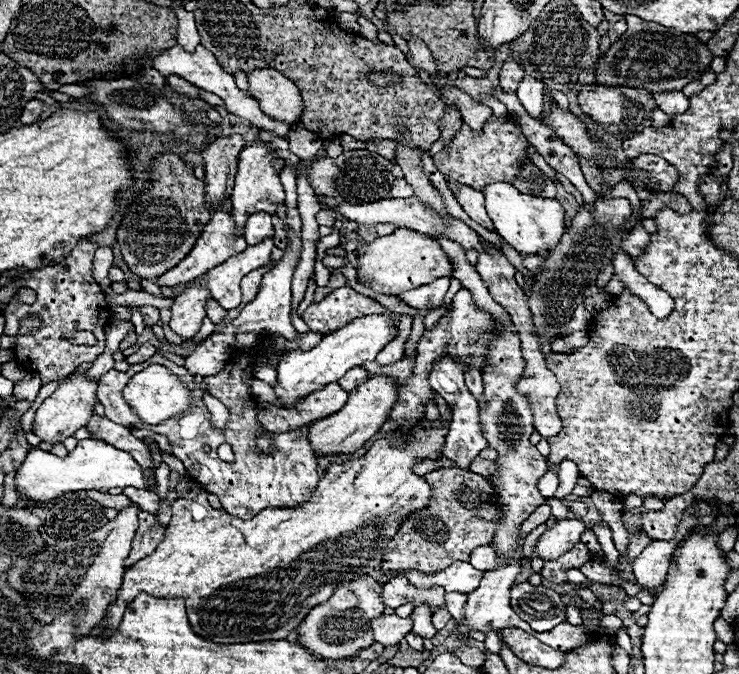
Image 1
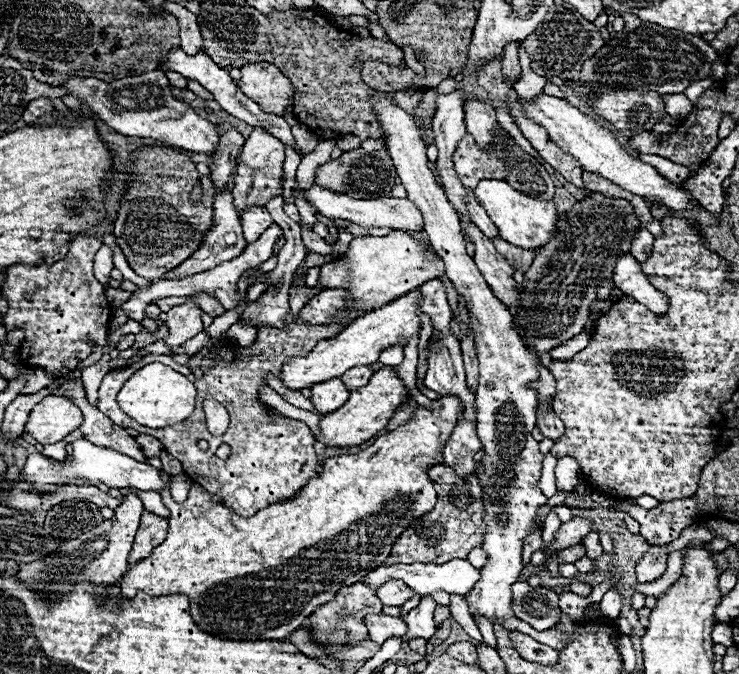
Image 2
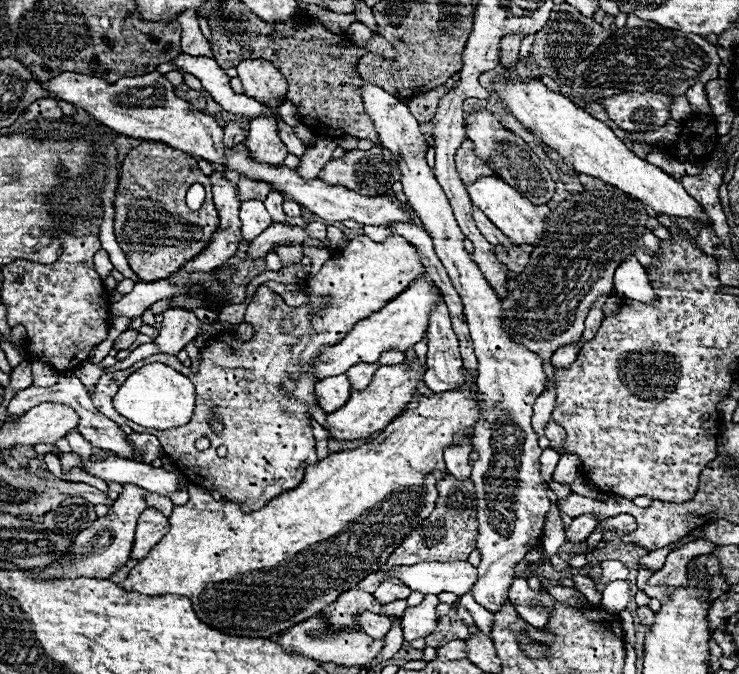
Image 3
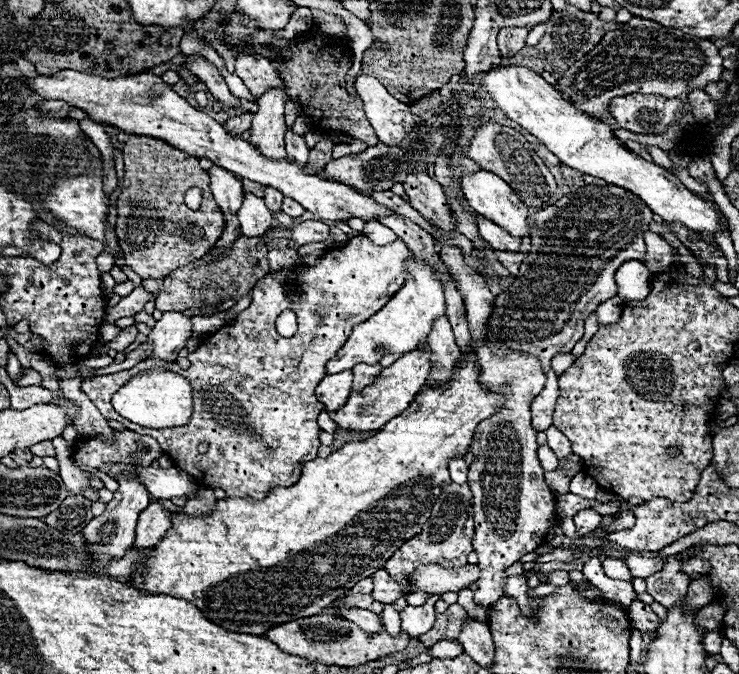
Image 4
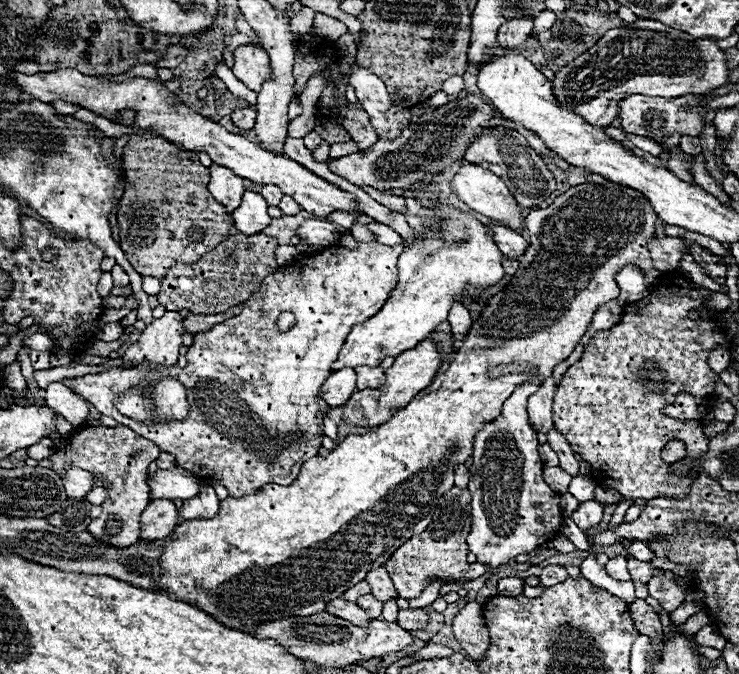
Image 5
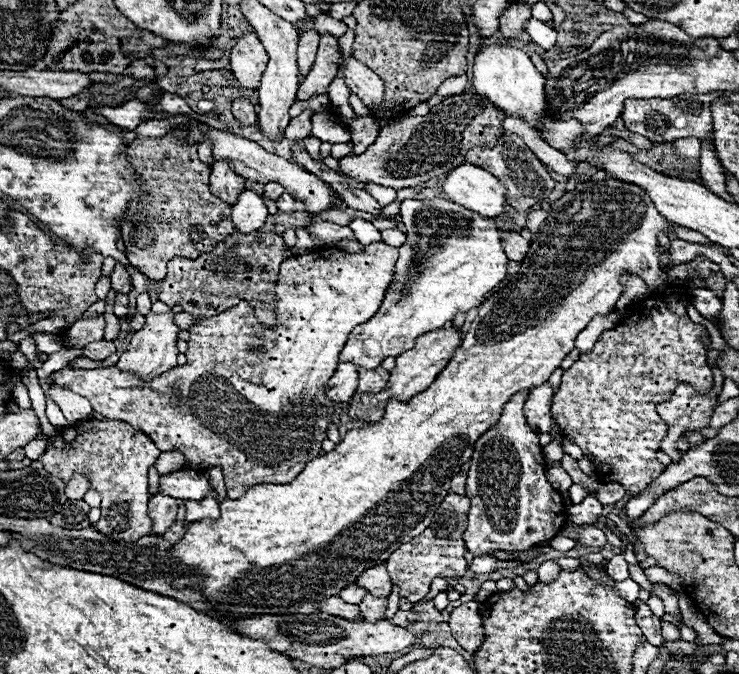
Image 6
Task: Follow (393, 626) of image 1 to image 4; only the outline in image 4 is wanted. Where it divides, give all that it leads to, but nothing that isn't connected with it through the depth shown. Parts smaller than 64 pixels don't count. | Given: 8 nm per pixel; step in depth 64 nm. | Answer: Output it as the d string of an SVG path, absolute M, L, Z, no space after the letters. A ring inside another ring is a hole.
M340 608L340 614L354 622L356 626L360 626L362 630L366 630L368 634L378 634L384 624L382 624L382 618L370 610L362 610L362 608Z

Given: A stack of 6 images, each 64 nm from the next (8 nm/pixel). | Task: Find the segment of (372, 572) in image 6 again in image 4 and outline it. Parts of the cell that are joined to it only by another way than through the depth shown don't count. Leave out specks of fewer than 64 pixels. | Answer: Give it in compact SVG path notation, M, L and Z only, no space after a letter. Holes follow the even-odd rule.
M378 570L372 576L372 580L374 580L374 592L372 592L374 600L378 600L382 604L392 604L394 600L404 596L404 588L390 574L386 574L384 570Z

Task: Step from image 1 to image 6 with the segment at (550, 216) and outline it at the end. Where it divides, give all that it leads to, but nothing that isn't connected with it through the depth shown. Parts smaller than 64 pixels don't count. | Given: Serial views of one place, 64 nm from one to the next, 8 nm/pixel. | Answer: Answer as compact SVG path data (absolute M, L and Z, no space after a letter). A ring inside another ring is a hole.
M474 164L454 168L444 182L444 194L484 218L506 214L506 188L496 176Z

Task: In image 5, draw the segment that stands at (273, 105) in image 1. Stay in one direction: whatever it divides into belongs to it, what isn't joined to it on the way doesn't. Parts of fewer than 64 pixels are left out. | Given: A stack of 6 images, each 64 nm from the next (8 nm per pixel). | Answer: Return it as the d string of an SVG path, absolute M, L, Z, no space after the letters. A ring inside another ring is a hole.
M258 44L238 46L234 50L234 66L232 72L240 82L244 82L250 90L258 92L266 80L270 80L272 68L268 54Z

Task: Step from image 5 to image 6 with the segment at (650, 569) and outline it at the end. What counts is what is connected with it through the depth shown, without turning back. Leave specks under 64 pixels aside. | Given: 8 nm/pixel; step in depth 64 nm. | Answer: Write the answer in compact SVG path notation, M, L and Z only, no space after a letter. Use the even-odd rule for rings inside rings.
M630 564L628 570L630 570L630 578L632 578L634 582L638 582L639 586L642 586L644 590L648 592L652 591L652 582L646 578L644 566L640 566L640 564Z

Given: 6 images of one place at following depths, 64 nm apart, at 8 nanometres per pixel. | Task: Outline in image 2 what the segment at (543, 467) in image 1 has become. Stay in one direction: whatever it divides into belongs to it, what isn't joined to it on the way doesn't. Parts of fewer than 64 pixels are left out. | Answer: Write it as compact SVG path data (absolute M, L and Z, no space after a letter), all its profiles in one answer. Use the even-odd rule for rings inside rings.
M376 92L372 104L374 112L382 122L382 128L386 130L384 140L392 162L402 178L402 184L406 186L410 200L418 204L426 220L424 232L428 234L428 240L438 252L438 256L442 256L446 264L446 276L456 286L456 292L466 296L474 320L474 344L480 360L480 388L476 390L476 430L486 452L486 456L482 458L484 472L476 476L480 478L480 484L484 488L484 522L488 524L482 548L490 558L488 564L480 570L482 576L478 584L466 596L470 614L480 614L484 618L490 618L494 624L500 624L508 630L526 632L534 640L562 650L568 642L564 632L560 632L558 628L538 632L524 620L516 618L510 608L510 586L518 580L522 570L522 542L530 532L538 528L532 526L532 522L536 520L536 510L548 502L548 498L538 488L544 454L538 450L538 442L532 438L532 428L536 422L536 392L532 388L526 388L528 382L538 380L538 358L528 354L522 338L518 336L512 324L508 308L492 294L490 286L478 272L474 260L466 254L466 242L460 234L458 214L454 212L444 190L436 184L432 172L426 166L426 144L420 140L412 116L406 114L402 108L394 106L390 100L386 100L380 92Z

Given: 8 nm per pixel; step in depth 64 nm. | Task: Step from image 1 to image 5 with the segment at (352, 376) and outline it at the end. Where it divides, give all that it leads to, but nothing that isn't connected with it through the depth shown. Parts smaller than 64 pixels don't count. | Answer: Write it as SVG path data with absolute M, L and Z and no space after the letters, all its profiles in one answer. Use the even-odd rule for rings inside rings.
M356 366L354 370L358 374L356 390L378 388L382 384L382 380L384 380L384 370L380 366L376 366L376 368L372 368L372 366Z

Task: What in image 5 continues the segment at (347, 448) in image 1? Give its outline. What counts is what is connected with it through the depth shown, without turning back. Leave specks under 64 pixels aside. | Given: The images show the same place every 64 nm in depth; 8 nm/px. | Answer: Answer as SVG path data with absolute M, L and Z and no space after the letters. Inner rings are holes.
M430 338L422 340L414 350L406 350L400 356L396 356L396 362L386 370L386 382L380 388L376 388L374 392L370 392L370 388L354 392L344 406L342 420L352 426L362 426L362 428L374 428L378 424L384 424L386 420L390 420L390 416L396 410L402 410L402 406L406 408L406 404L422 388L426 388L426 384L430 384L430 380L434 378L440 364L442 364L440 352L436 350L434 340L430 340Z

